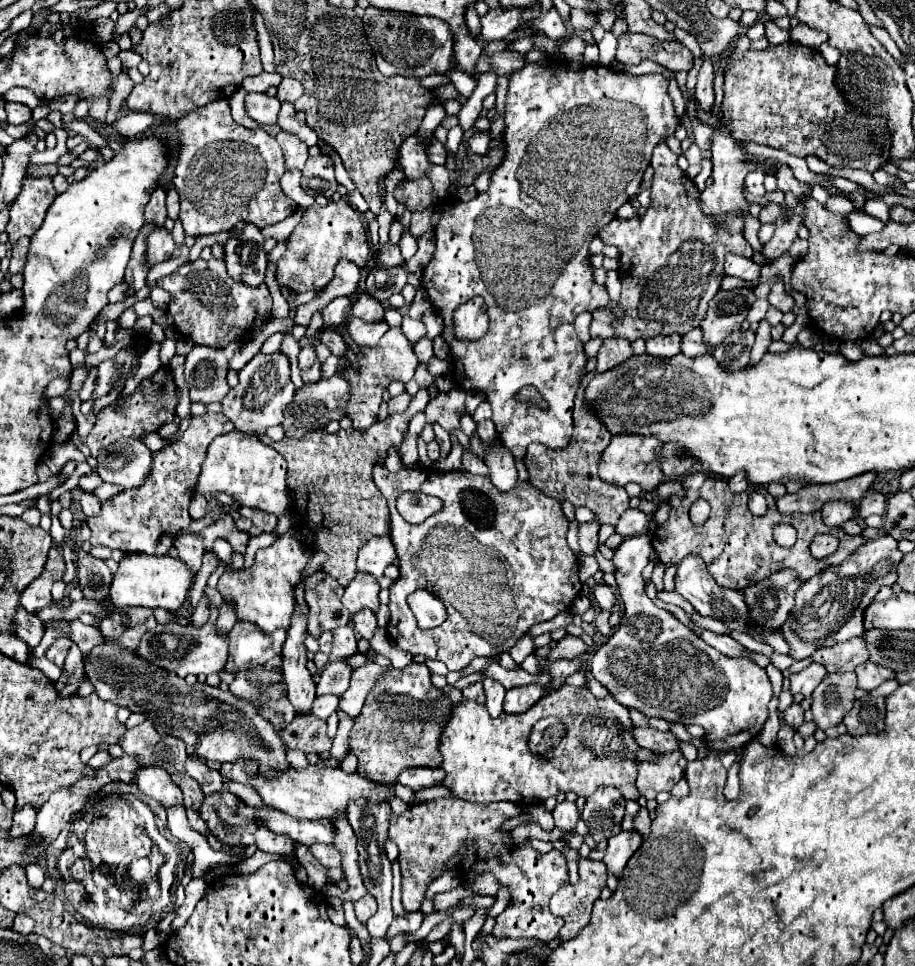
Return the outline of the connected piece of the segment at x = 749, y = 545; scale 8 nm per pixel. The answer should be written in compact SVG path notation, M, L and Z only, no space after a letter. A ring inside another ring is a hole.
M703 472L695 474L695 476L687 476L683 478L683 488L685 488L685 498L669 498L667 504L671 506L670 515L667 524L661 524L653 538L651 544L659 556L659 562L665 566L673 566L679 564L688 554L697 554L705 560L709 574L715 578L717 584L721 584L723 588L731 588L731 590L743 590L747 588L751 582L761 582L767 576L771 576L773 572L777 572L779 568L795 568L799 572L799 576L803 576L803 580L809 580L811 576L819 574L821 570L833 566L833 564L841 564L843 560L847 560L861 544L865 544L865 540L861 536L849 536L845 534L841 528L827 528L821 522L819 512L813 514L799 514L799 516L783 516L777 508L775 508L775 500L771 494L767 494L765 486L751 486L747 492L735 496L729 488L727 488L727 480L725 478L717 478L717 476L707 476ZM751 492L761 492L767 498L767 514L765 516L753 516L747 508L747 498ZM703 498L711 504L711 516L703 526L695 526L689 520L689 508L691 504ZM779 522L787 522L791 526L795 526L797 530L797 542L791 548L781 548L775 544L773 540L773 526ZM819 526L825 528L827 534L833 534L839 538L839 550L823 560L815 560L809 552L809 544L815 538L815 534L819 534Z

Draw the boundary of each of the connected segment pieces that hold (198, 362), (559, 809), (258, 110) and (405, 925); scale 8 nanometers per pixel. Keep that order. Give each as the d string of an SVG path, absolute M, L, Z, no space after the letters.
M237 342L229 344L225 350L193 346L185 362L185 380L191 386L193 402L221 402L227 396L227 360L238 346Z
M565 800L565 802L561 802L561 804L555 806L553 818L555 818L555 826L557 828L569 832L569 830L575 828L575 824L579 820L579 810L577 810L577 806L573 802Z
M247 94L245 98L247 114L259 122L259 124L277 124L277 114L281 108L281 102L277 98L271 98L267 94Z
M421 911L408 913L404 917L395 917L385 935L385 940L391 942L397 935L413 933L422 925L425 915Z

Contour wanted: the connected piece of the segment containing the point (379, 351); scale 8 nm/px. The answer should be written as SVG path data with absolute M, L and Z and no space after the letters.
M389 328L389 332L379 340L377 346L359 350L357 362L359 362L359 368L349 366L343 372L343 378L349 384L349 402L345 406L345 416L351 418L351 428L365 430L377 420L375 414L379 410L381 394L383 394L385 386L389 386L395 380L399 380L403 384L409 382L413 378L413 374L415 374L415 368L417 368L419 360L415 356L409 340L401 332L401 328Z

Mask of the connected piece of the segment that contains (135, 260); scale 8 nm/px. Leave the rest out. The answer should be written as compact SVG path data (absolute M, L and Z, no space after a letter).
M141 228L141 234L135 238L135 244L133 244L133 252L131 252L131 260L127 264L127 270L125 270L125 282L133 288L133 292L137 292L139 288L145 286L147 282L147 270L143 268L143 252L145 252L145 238L147 238L147 232L151 232L153 228Z

